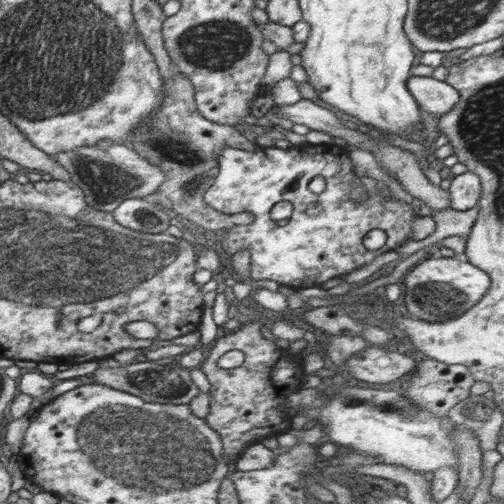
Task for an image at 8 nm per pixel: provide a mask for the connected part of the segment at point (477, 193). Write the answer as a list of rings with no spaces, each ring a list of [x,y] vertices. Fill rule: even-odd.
[[[466,171],[454,177],[450,188],[451,208],[454,210],[468,210],[479,202],[481,196],[480,177],[473,172]]]

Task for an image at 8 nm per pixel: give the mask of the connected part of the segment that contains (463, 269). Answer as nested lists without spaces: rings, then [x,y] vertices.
[[[455,257],[426,258],[425,261],[407,273],[408,275],[404,278],[406,284],[406,308],[414,317],[430,322],[464,314],[465,311],[472,308],[482,299],[491,287],[491,278],[487,272],[480,270],[469,261],[462,262]]]

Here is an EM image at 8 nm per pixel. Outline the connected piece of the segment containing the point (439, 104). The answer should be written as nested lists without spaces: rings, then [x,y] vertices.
[[[411,76],[406,84],[420,110],[428,113],[444,115],[450,112],[460,99],[456,88],[432,77]]]

